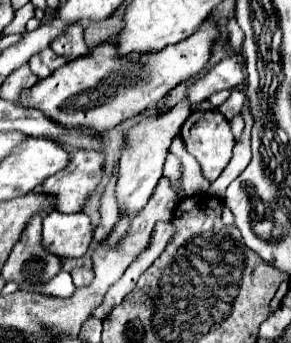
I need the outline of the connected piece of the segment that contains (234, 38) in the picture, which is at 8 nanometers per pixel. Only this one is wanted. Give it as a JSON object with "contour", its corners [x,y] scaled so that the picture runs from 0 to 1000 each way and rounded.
{"contour":[[[797,61],[784,79],[790,79],[790,131],[804,143],[825,143],[832,125],[838,125],[838,90],[818,79],[811,61]]]}

